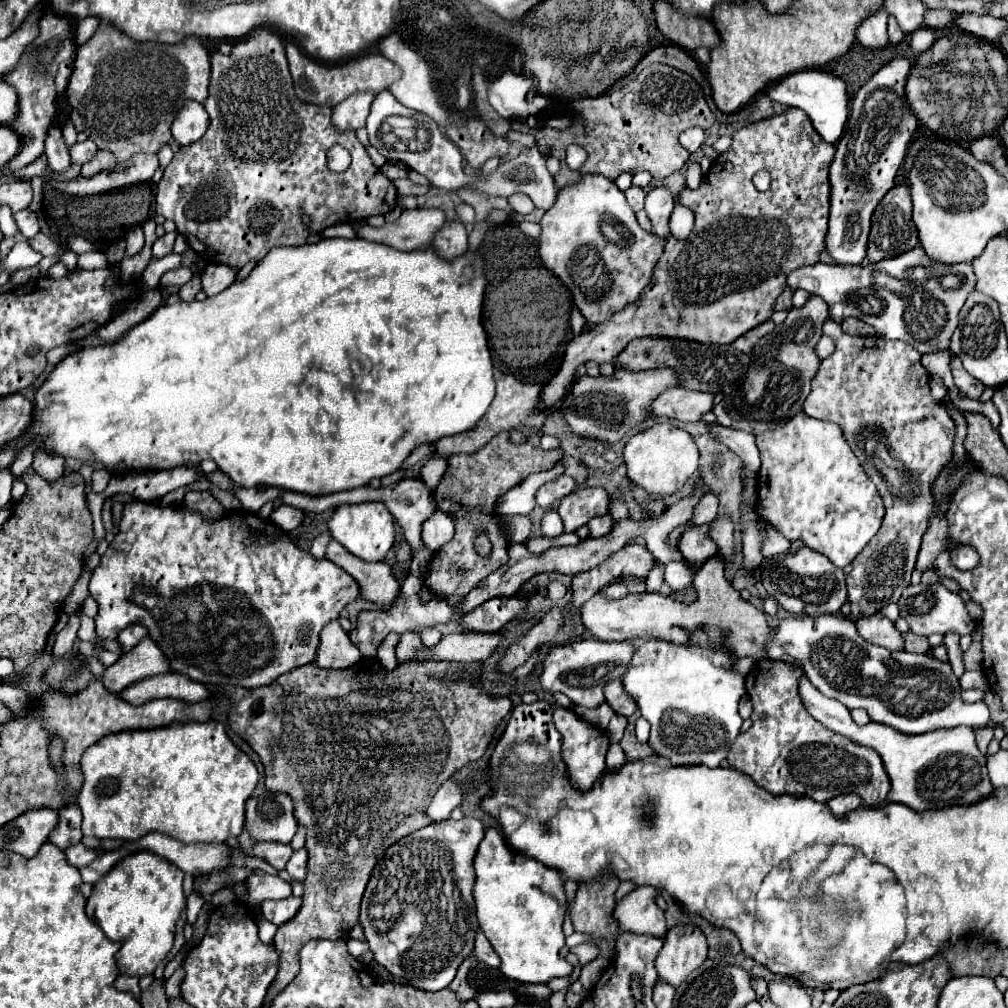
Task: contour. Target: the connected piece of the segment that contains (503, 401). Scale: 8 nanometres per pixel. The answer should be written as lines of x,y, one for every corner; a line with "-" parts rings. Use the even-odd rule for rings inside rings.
496,370
494,378
496,378
496,398
492,400
486,416
478,422
478,428
472,428
470,432
464,432
462,436
448,436
446,440
436,442
436,448
438,448
440,454
460,454
460,452
472,454
472,452
480,450
492,436
496,436
500,432
512,430
516,426
532,426
532,428
542,426
544,414
536,410
536,404
538,404
538,396
540,396
540,388
542,386
540,384
522,384
514,376
504,374
500,370

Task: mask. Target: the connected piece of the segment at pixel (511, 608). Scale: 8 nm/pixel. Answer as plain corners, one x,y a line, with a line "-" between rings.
492,598
466,614
460,622
464,632
498,632
506,622
514,618
514,612
518,612
522,604
510,598

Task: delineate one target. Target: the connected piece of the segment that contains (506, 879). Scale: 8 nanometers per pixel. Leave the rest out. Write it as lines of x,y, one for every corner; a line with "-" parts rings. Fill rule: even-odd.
490,826
474,856
474,902
482,932
500,956
500,970
524,984
546,984
552,978
570,976
574,966
562,956
562,920
568,908
564,880
558,870
546,868
534,858
514,852
502,832

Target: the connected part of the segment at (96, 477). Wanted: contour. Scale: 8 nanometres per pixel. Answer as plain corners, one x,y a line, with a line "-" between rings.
94,470
94,474
92,474
92,490
96,494
104,492
106,486
108,486
108,480
110,480
110,472
108,470

